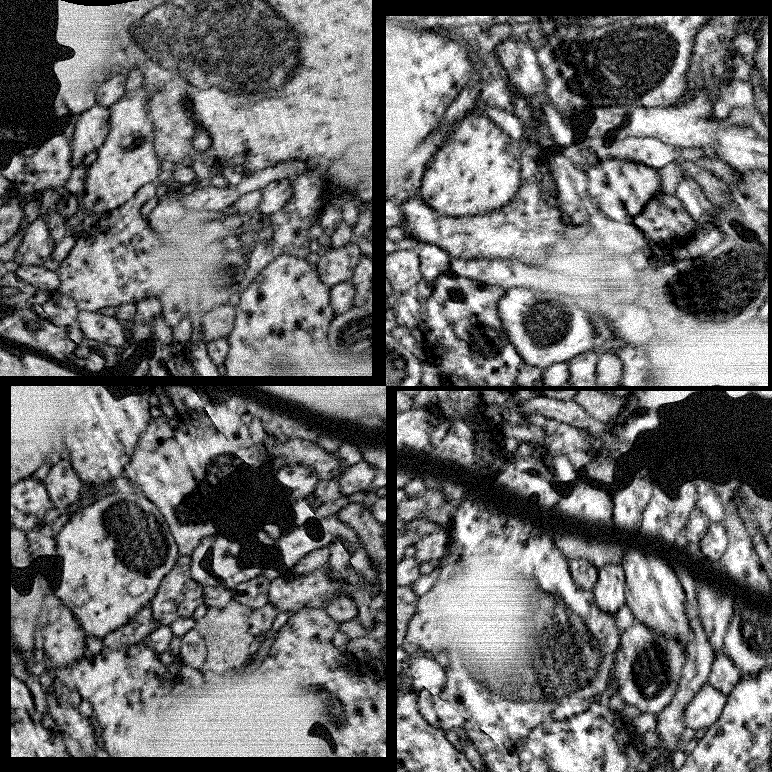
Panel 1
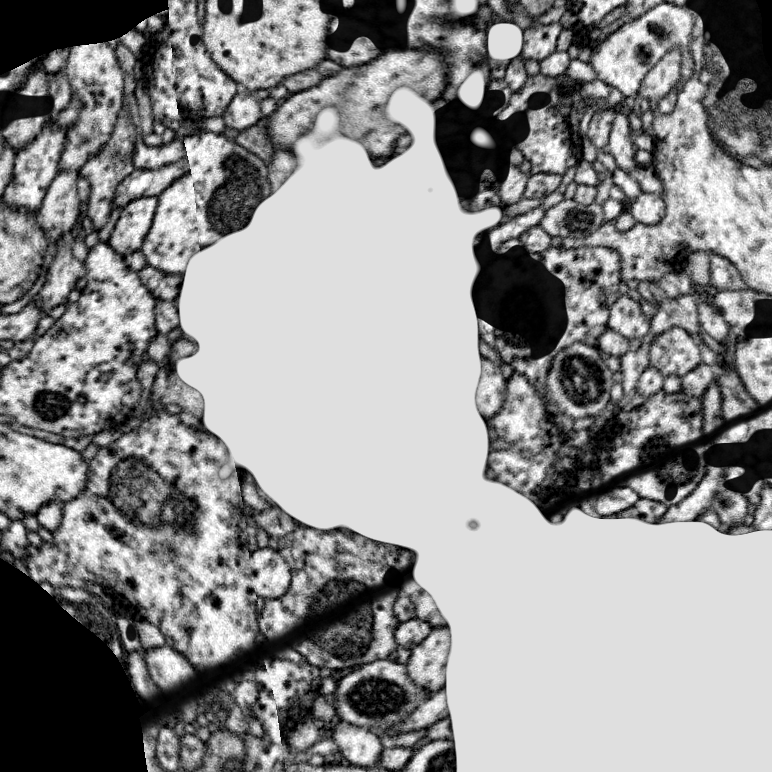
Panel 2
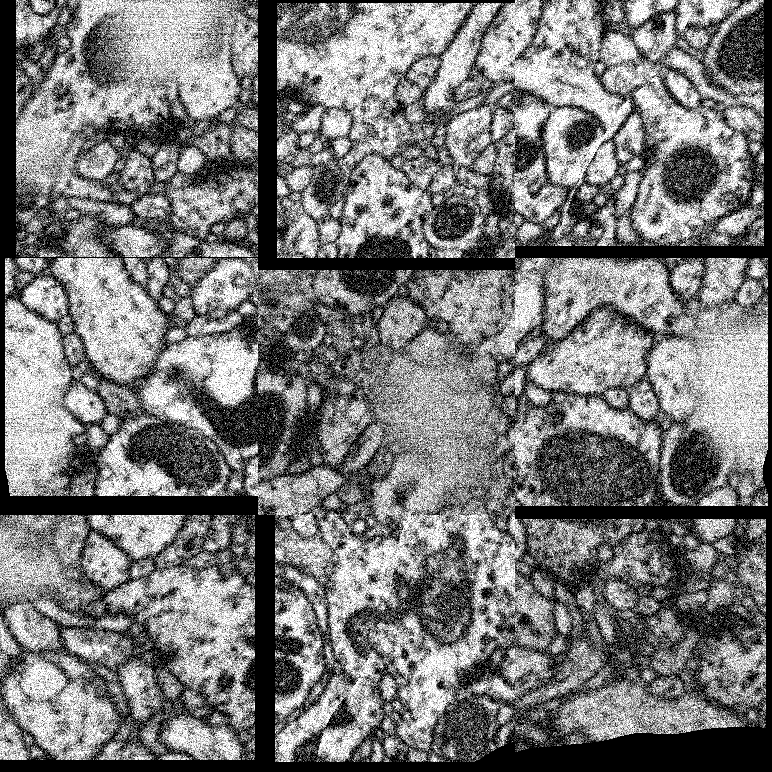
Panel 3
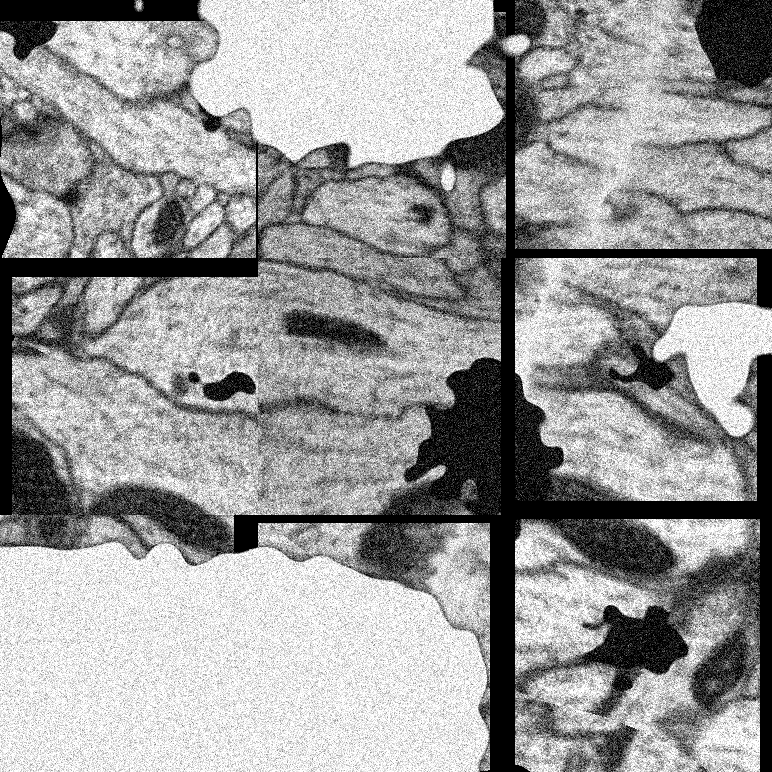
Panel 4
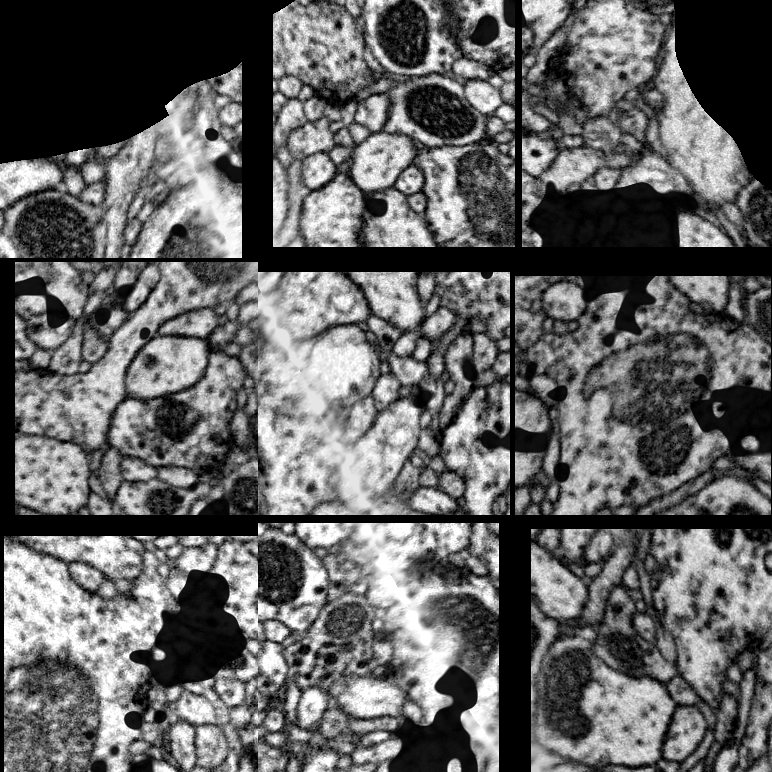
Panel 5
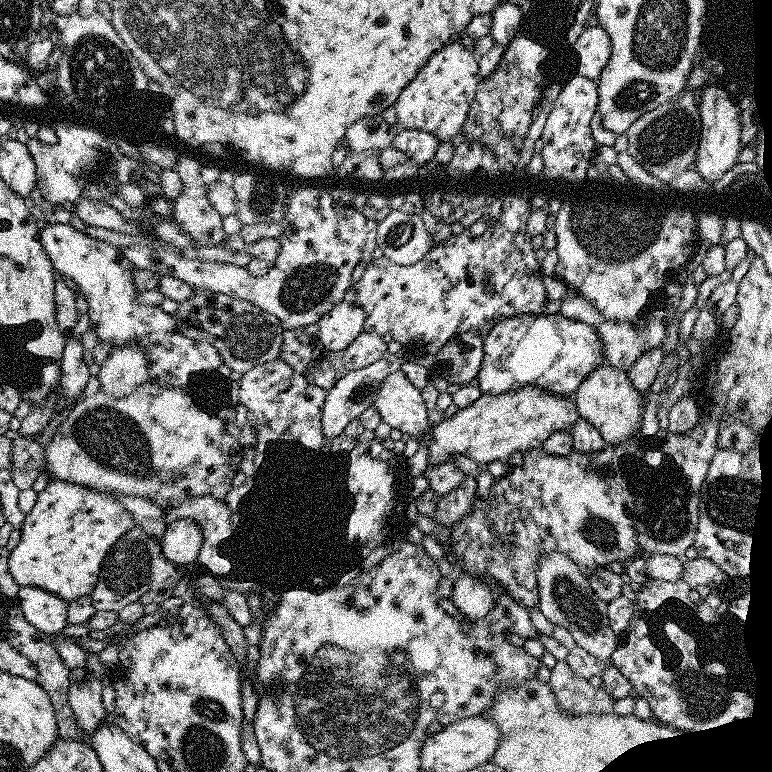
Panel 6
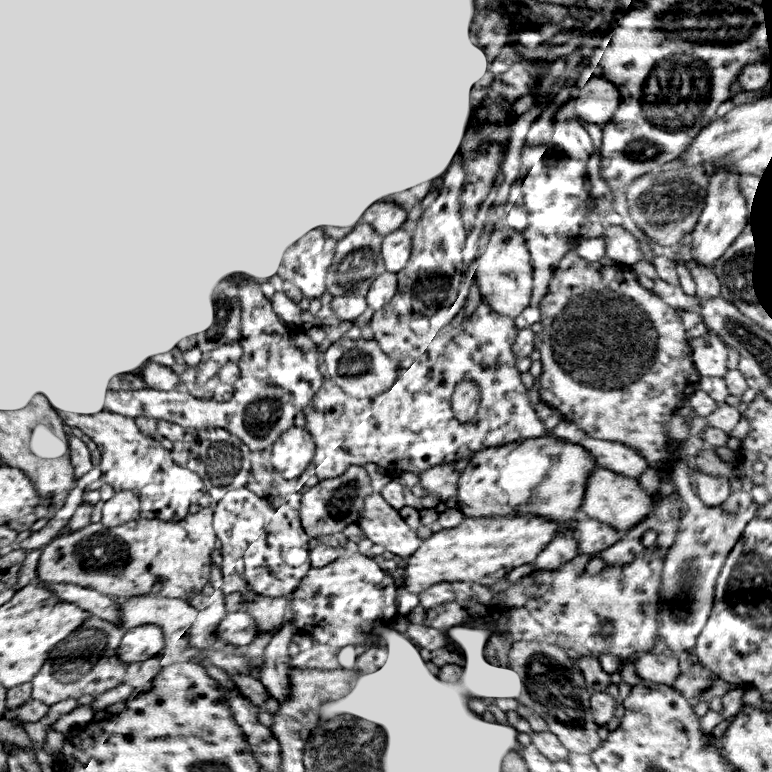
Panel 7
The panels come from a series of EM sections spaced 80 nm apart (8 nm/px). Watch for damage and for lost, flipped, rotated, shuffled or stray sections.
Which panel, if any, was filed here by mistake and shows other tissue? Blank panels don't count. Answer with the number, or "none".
4

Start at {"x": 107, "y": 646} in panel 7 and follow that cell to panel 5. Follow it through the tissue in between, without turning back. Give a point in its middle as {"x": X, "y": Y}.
{"x": 623, "y": 649}

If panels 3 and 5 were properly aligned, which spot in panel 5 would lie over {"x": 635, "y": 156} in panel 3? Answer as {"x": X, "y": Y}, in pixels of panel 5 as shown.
{"x": 209, "y": 307}

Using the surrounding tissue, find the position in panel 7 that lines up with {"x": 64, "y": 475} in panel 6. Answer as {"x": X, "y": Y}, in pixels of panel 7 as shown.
{"x": 48, "y": 579}

